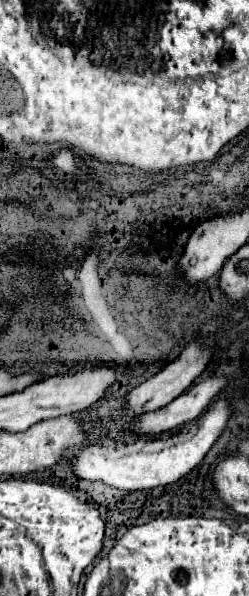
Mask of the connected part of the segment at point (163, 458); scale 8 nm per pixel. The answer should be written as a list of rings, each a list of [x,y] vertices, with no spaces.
[[[220,396],[216,398],[208,410],[196,418],[196,422],[184,424],[180,430],[166,438],[138,438],[134,444],[120,444],[120,446],[106,446],[106,444],[92,444],[82,446],[80,454],[74,456],[70,468],[78,478],[84,480],[102,480],[110,486],[124,488],[124,490],[146,490],[164,484],[172,484],[186,476],[196,464],[202,462],[206,452],[224,432],[230,420],[232,408],[230,398]]]

